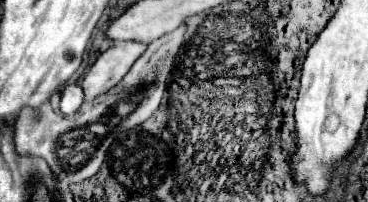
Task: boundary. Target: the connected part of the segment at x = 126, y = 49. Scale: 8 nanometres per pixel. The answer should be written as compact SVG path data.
M117 41L107 51L99 53L97 61L91 65L81 83L85 101L91 101L117 85L127 75L137 57L145 51L145 47L147 45L141 41Z

